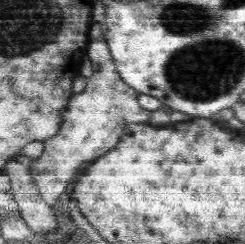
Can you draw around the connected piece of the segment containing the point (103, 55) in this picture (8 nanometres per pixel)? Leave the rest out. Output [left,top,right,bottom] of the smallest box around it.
[29,41,149,206]

